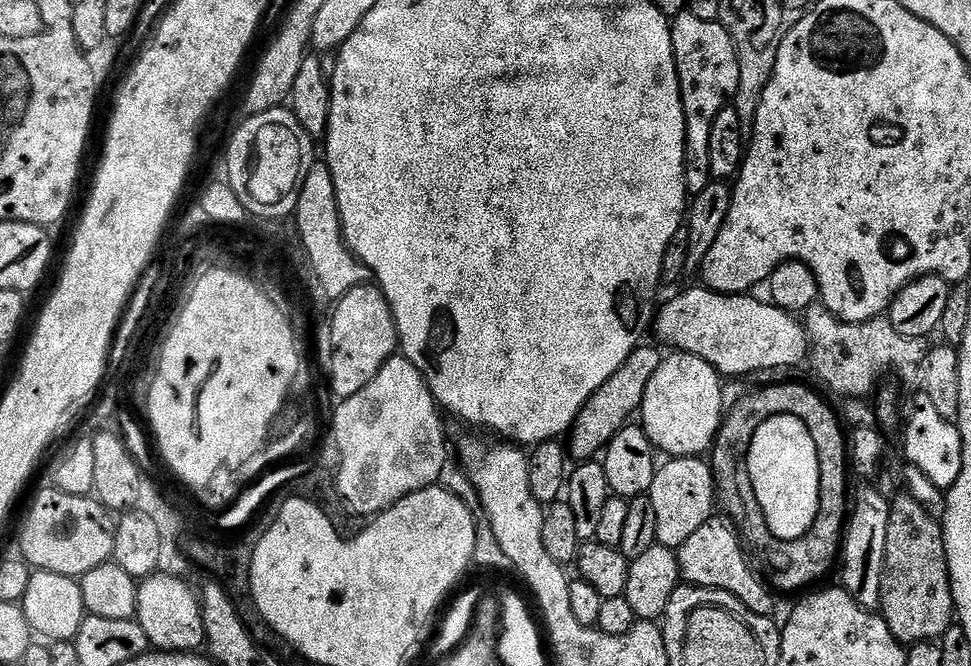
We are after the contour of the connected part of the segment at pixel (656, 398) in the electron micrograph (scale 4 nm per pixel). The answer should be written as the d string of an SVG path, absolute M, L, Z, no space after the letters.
M673 351L668 355L661 359L654 378L650 378L650 386L646 386L638 416L644 419L642 427L648 439L661 453L669 452L667 455L672 458L700 458L711 449L726 412L724 392L720 389L722 377L694 354Z

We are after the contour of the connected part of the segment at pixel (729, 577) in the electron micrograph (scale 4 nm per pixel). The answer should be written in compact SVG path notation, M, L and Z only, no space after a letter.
M719 518L707 520L678 549L683 583L693 584L695 588L726 590L726 594L734 594L734 598L750 606L754 614L772 616L776 608L776 600L772 597L773 589L761 579L753 565L753 569L748 565L749 557L739 535L725 521L724 524Z

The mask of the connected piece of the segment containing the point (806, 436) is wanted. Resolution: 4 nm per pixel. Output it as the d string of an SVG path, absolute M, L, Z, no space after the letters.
M788 416L772 417L758 427L752 437L746 461L746 480L752 483L752 492L756 495L755 507L766 518L770 530L783 540L802 538L814 526L815 515L818 514L818 455L814 441L810 438L810 430L798 418Z

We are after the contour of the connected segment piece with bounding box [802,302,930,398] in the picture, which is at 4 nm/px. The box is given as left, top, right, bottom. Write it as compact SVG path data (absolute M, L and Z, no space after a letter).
M817 302L802 313L802 323L808 331L810 365L817 378L830 391L837 392L840 398L867 397L867 392L879 382L883 372L891 368L896 372L904 372L907 368L919 369L928 356L930 344L927 339L911 340L898 334L886 318L851 324L839 320L823 303Z

